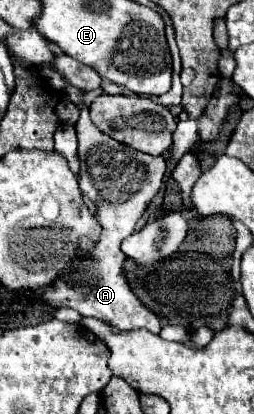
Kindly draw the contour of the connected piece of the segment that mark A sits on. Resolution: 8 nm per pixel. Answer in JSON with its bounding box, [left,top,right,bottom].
[45,88,165,333]

